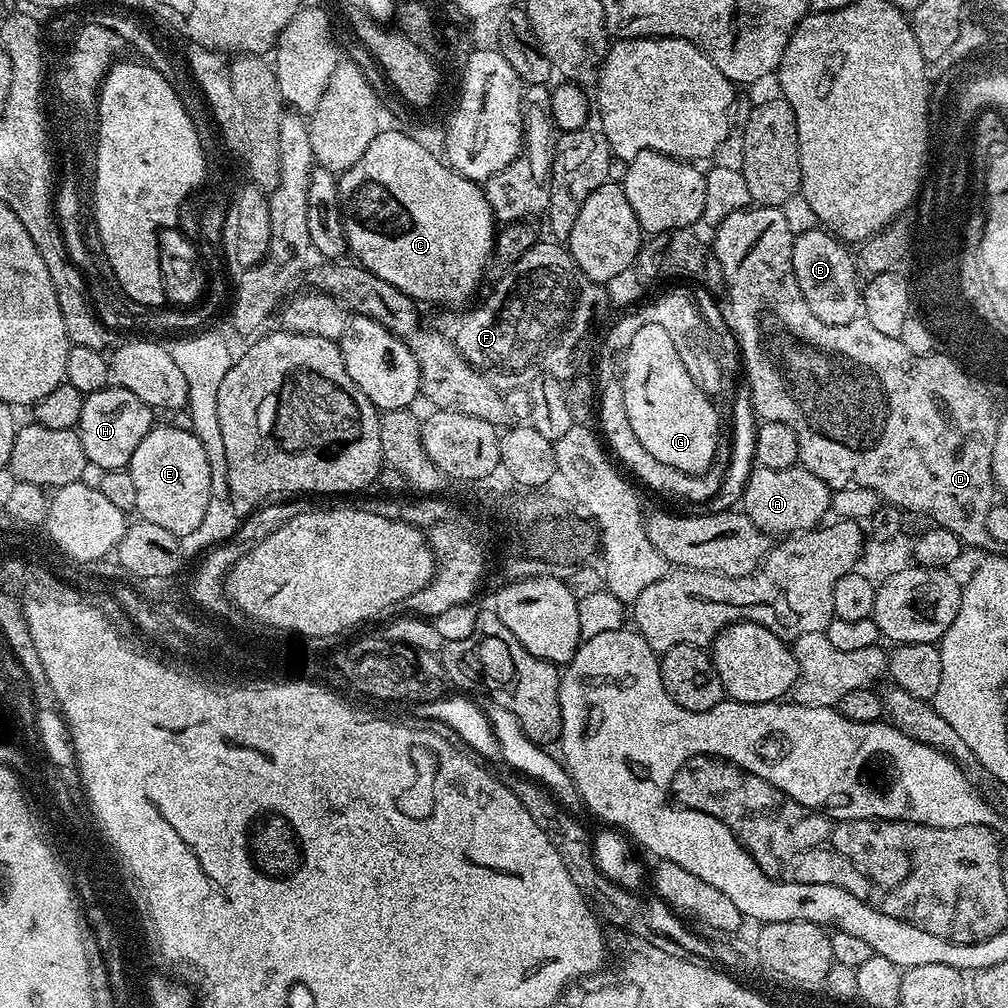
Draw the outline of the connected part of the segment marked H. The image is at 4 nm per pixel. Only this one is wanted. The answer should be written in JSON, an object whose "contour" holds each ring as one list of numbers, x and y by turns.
{"contour":[[109,386,87,393,78,431,89,465,105,472,127,469,130,458,134,458,134,450,138,450,138,442,142,442,142,438,146,438,146,434,154,426,152,416,154,409,142,402,138,394,130,394,130,390,125,388]]}

